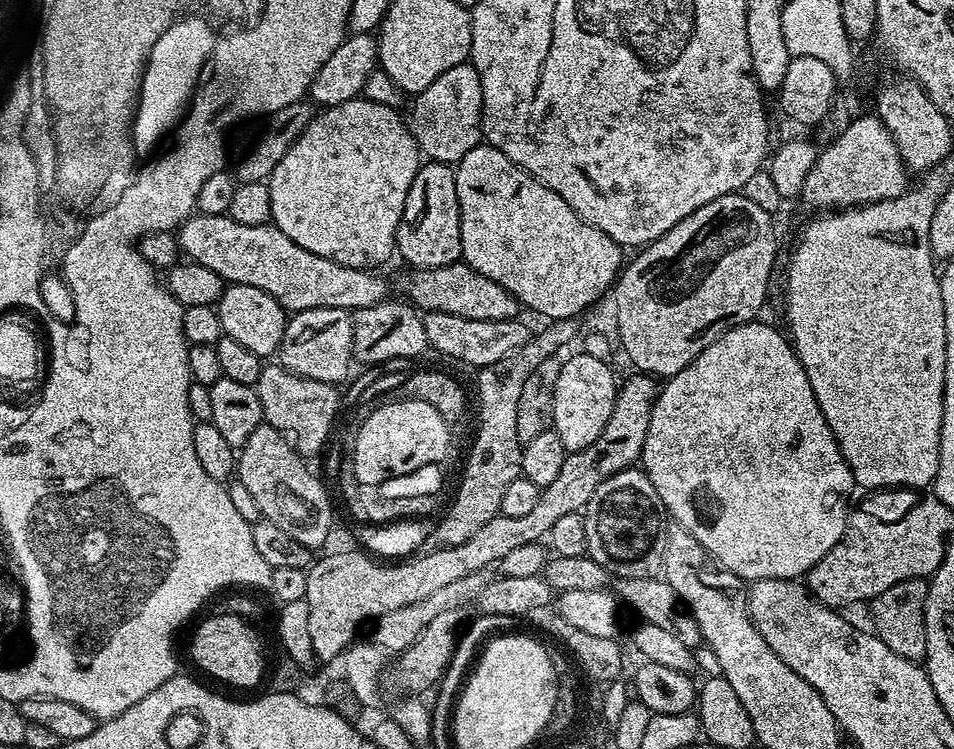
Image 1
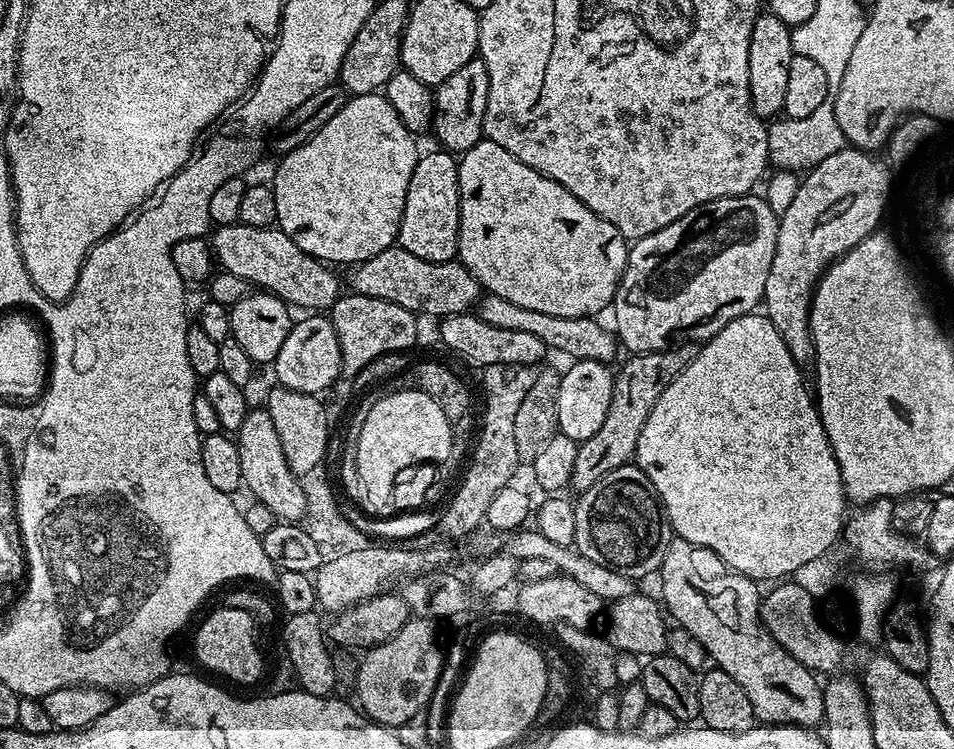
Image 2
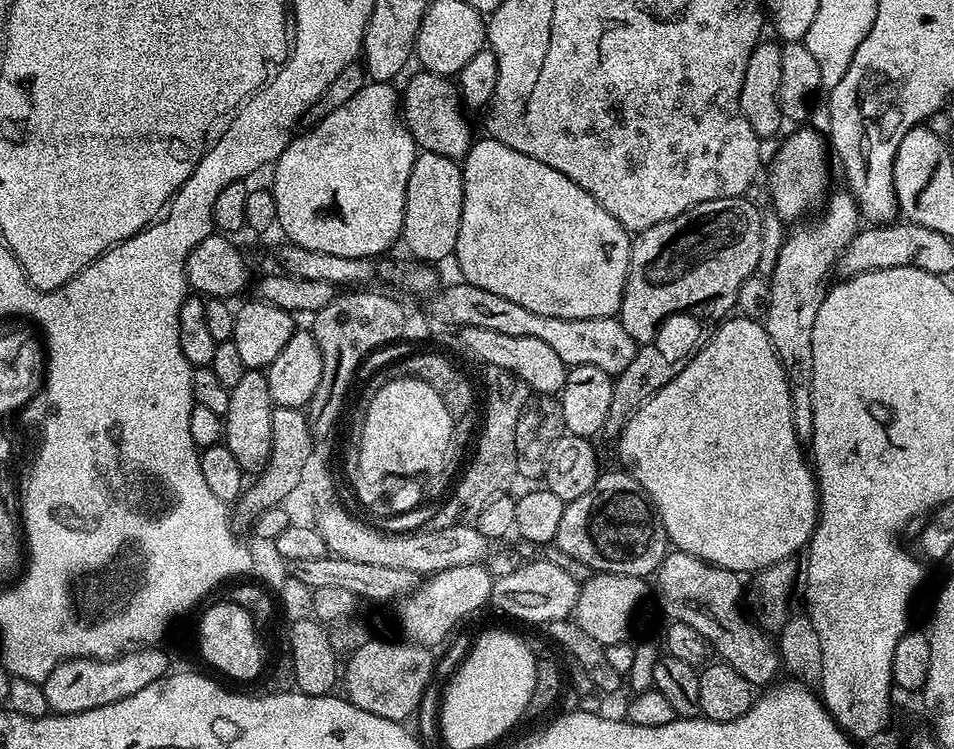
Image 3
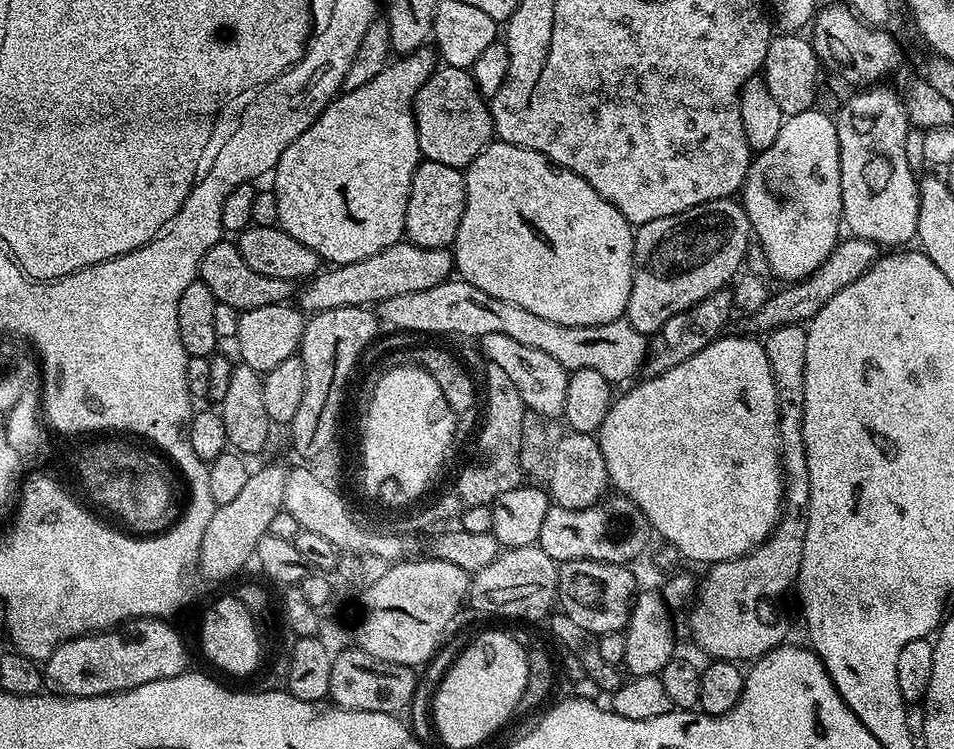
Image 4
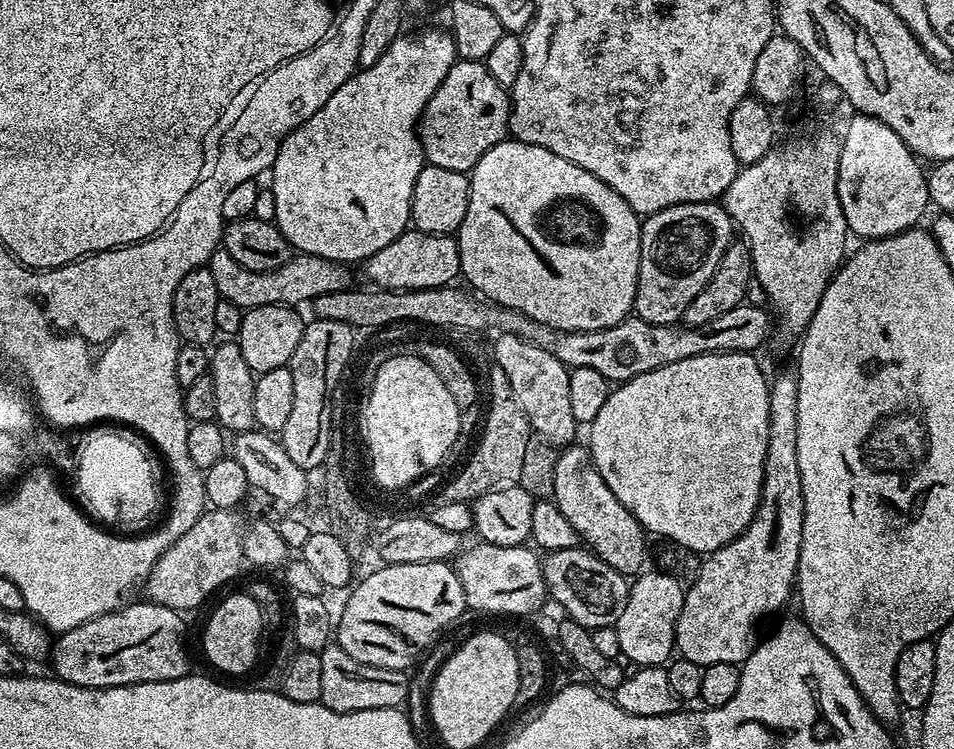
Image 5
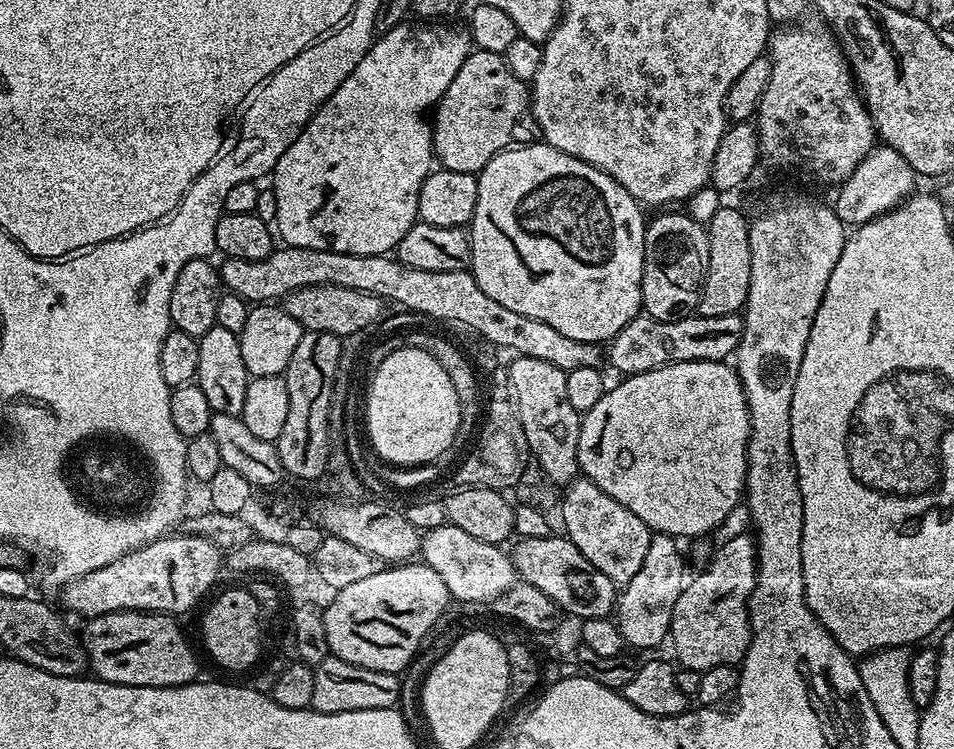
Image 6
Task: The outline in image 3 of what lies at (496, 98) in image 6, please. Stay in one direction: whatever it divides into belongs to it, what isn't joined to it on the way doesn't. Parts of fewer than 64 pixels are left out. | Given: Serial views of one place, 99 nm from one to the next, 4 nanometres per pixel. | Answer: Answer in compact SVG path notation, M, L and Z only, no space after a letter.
M416 70L404 92L402 88L402 119L417 149L442 154L454 161L467 156L474 143L474 135L468 129L468 120L464 115L466 112L457 85L447 76Z

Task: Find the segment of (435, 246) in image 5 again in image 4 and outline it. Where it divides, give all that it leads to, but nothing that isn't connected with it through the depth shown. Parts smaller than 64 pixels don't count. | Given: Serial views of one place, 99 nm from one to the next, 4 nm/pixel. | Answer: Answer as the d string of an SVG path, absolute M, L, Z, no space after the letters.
M401 242L394 246L386 246L386 250L378 250L378 254L370 254L370 258L362 258L349 264L338 264L327 270L317 272L301 287L305 287L301 292L299 289L298 304L305 313L315 314L335 308L379 306L386 298L398 298L398 294L410 294L414 290L430 290L430 286L438 286L453 275L454 256L448 248L423 248L417 244Z

